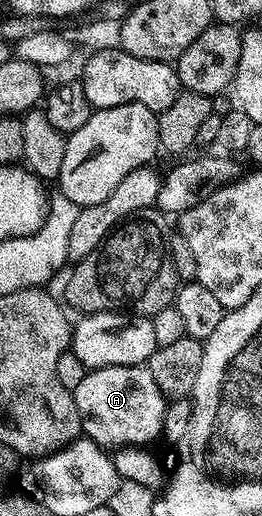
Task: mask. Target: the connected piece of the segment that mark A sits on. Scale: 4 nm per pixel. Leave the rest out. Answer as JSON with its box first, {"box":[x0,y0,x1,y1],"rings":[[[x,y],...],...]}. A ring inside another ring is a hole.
{"box":[72,365,168,449],"rings":[[[143,365],[140,367],[95,367],[85,372],[86,376],[79,381],[78,384],[73,384],[72,394],[76,401],[76,409],[82,418],[82,429],[85,438],[91,439],[93,443],[98,444],[103,449],[119,449],[122,447],[146,447],[150,445],[157,435],[163,434],[166,426],[166,404],[168,402],[167,396],[162,394],[160,388],[156,385],[156,381],[152,381],[152,373],[149,366]]]}

